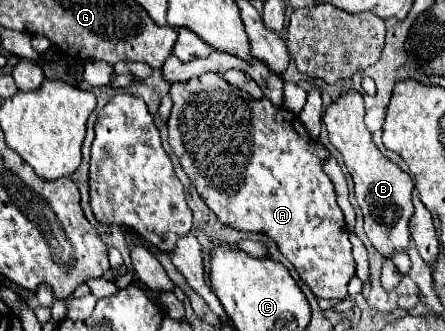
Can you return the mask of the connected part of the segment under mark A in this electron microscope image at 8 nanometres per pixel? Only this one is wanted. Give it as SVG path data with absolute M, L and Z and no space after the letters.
M201 74L201 76L193 78L193 80L187 80L187 82L175 82L175 84L171 84L169 94L171 94L171 100L173 100L171 116L169 116L169 122L167 122L167 126L169 126L169 144L171 144L173 152L177 154L183 170L191 172L191 182L193 182L195 190L201 194L205 204L217 214L217 218L221 222L237 228L237 230L261 232L261 234L267 234L271 240L275 240L279 244L279 250L283 252L283 256L297 268L299 276L307 282L307 286L313 290L313 294L317 298L347 298L347 282L355 274L355 264L353 264L353 256L351 256L349 234L345 230L345 218L343 218L341 208L335 202L333 182L329 180L329 176L321 168L321 162L325 160L327 150L309 136L309 132L301 124L299 116L295 116L293 112L283 110L283 108L273 108L267 98L261 98L261 100L251 98L245 90L235 88L233 84L229 84L219 74Z

